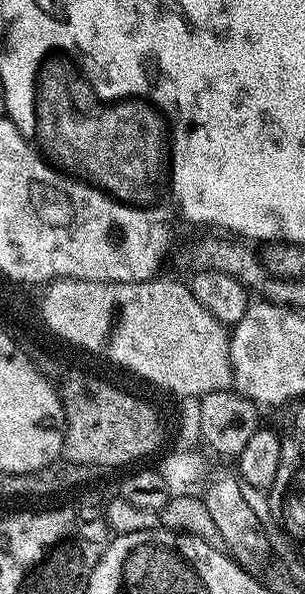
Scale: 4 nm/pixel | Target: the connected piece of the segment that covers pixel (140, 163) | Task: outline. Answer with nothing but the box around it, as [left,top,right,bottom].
[35,50,180,208]

